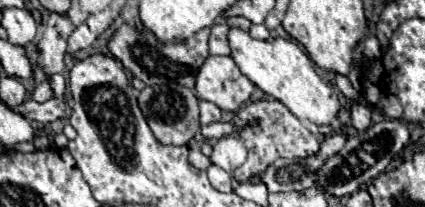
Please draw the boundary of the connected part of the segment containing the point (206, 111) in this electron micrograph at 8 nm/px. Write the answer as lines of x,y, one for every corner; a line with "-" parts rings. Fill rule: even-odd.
200,101
200,125
208,125
212,121
220,121
220,109
214,103

